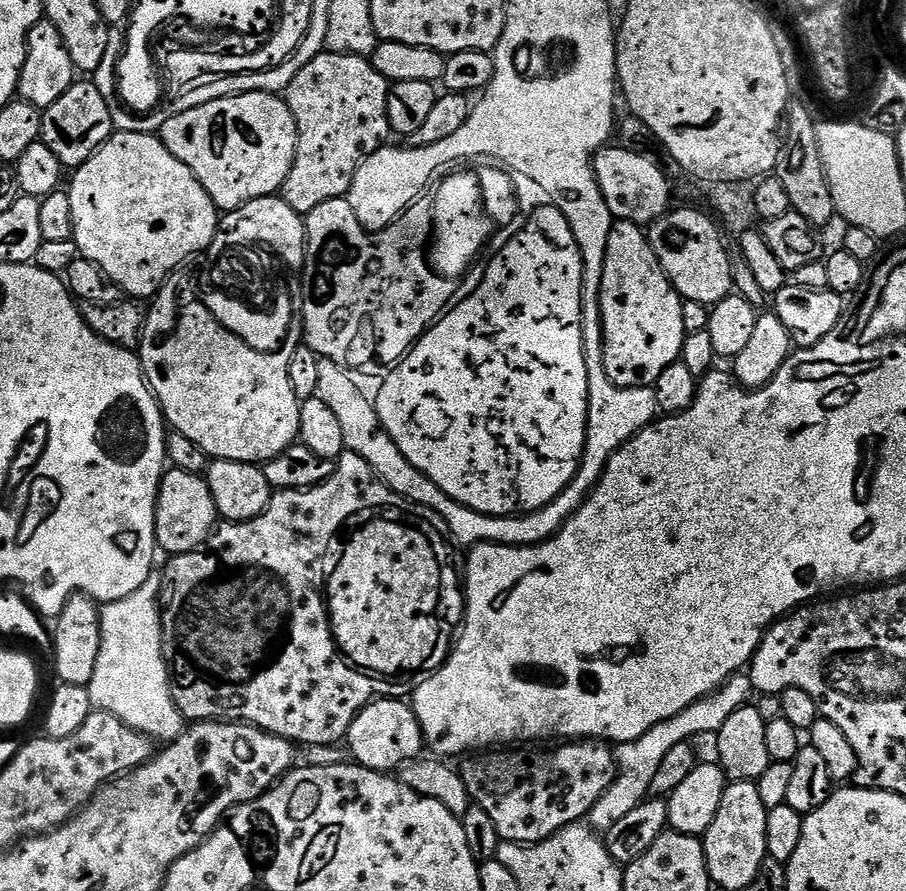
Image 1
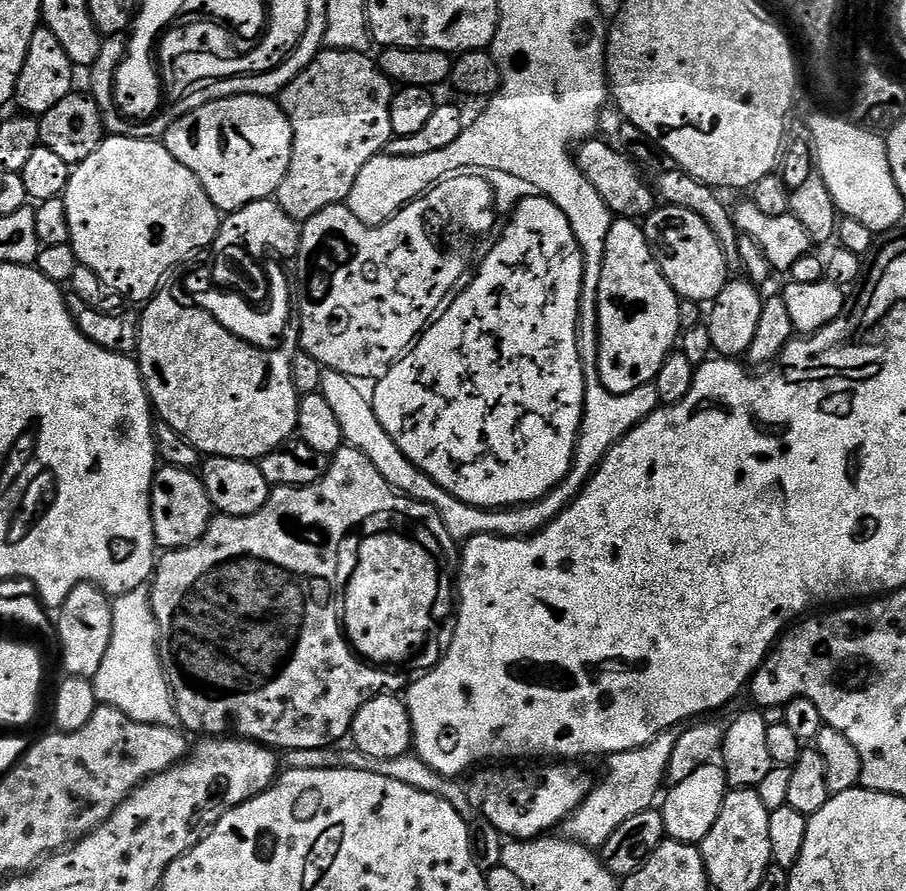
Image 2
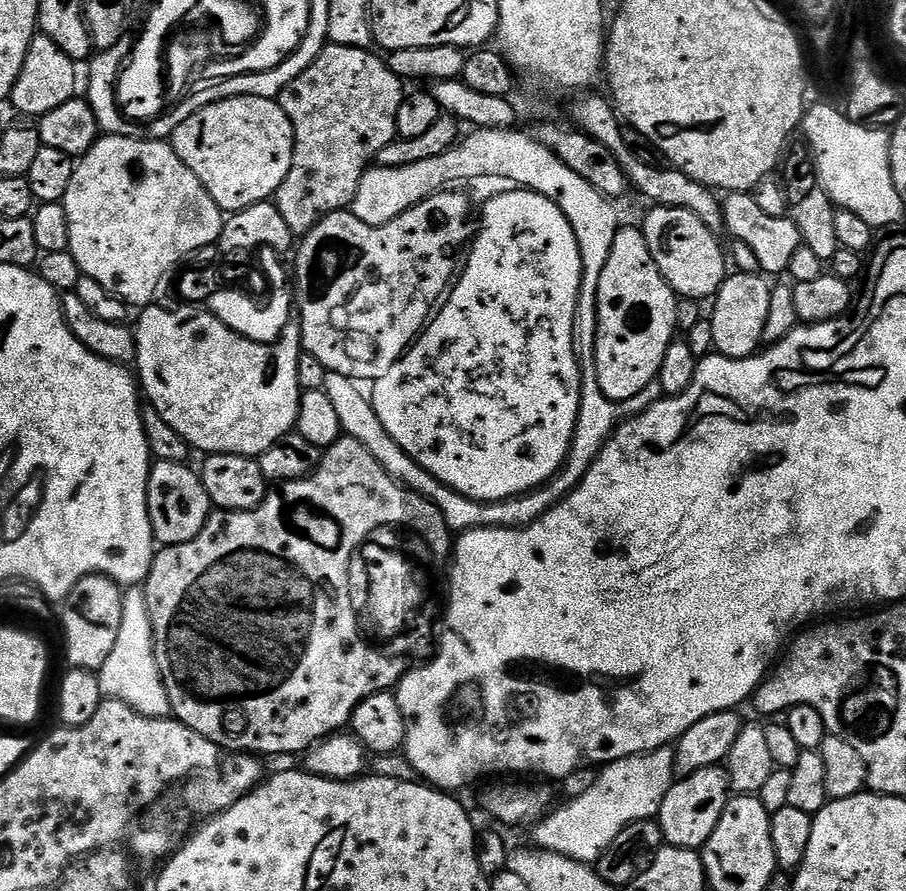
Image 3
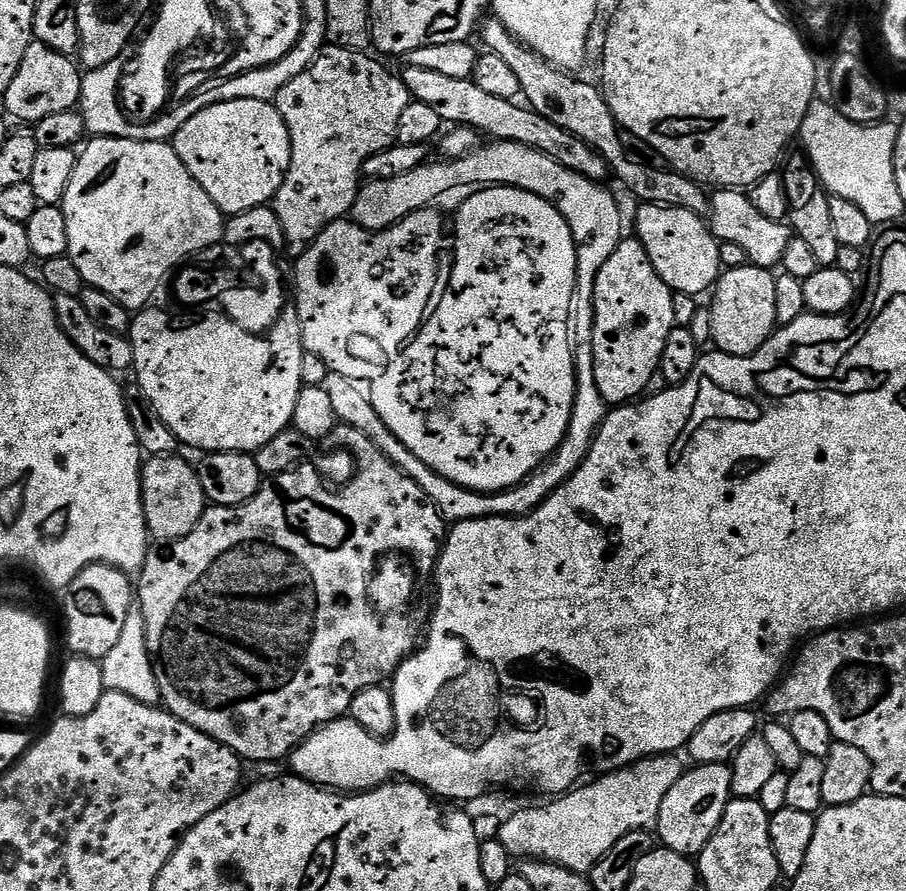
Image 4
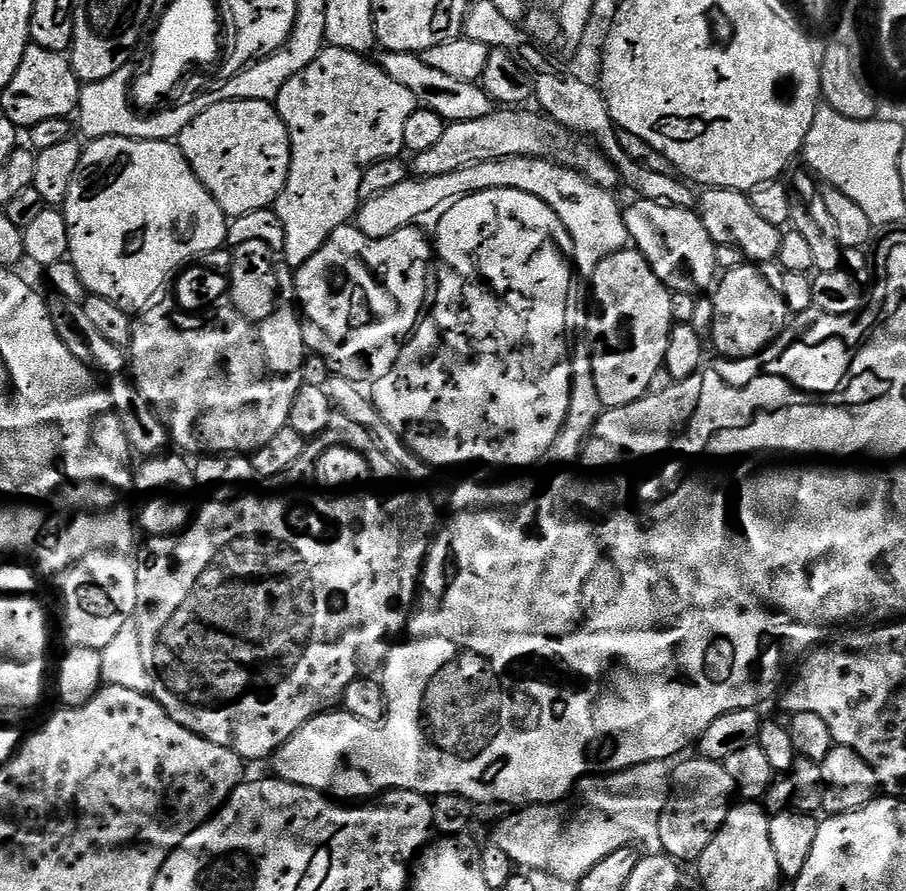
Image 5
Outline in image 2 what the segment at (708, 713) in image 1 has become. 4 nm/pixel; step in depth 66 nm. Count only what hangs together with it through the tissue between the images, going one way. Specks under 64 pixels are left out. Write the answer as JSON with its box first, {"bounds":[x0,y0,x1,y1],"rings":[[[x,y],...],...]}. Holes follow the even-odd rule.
{"bounds":[562,730,677,850],"rings":[[[669,730],[661,732],[659,736],[646,746],[616,752],[607,757],[608,773],[604,776],[604,781],[597,783],[579,808],[564,821],[562,825],[563,835],[569,840],[576,841],[577,844],[584,844],[586,847],[599,850],[604,843],[626,822],[626,818],[634,818],[638,814],[649,811],[652,804],[661,795],[666,784],[668,767],[670,766],[670,754],[674,754],[677,733]]]}

